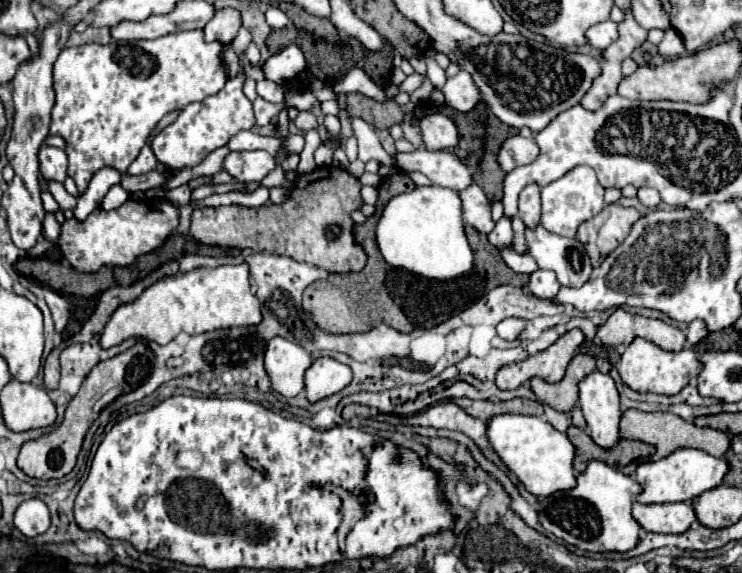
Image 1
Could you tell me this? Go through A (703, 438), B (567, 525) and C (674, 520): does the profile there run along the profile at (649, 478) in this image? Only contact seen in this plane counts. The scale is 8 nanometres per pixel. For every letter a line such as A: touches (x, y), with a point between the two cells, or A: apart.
A: touches (691, 448)
B: touches (639, 486)
C: touches (661, 502)

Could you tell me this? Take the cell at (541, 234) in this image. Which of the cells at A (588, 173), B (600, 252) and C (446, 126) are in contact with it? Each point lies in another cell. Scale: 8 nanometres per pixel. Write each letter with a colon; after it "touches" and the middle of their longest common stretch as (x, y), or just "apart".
A: touches (555, 232)
B: touches (586, 251)
C: apart

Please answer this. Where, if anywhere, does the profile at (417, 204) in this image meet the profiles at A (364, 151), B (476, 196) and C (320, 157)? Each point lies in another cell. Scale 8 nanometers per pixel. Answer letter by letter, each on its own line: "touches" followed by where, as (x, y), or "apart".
A: apart
B: touches (462, 209)
C: apart

